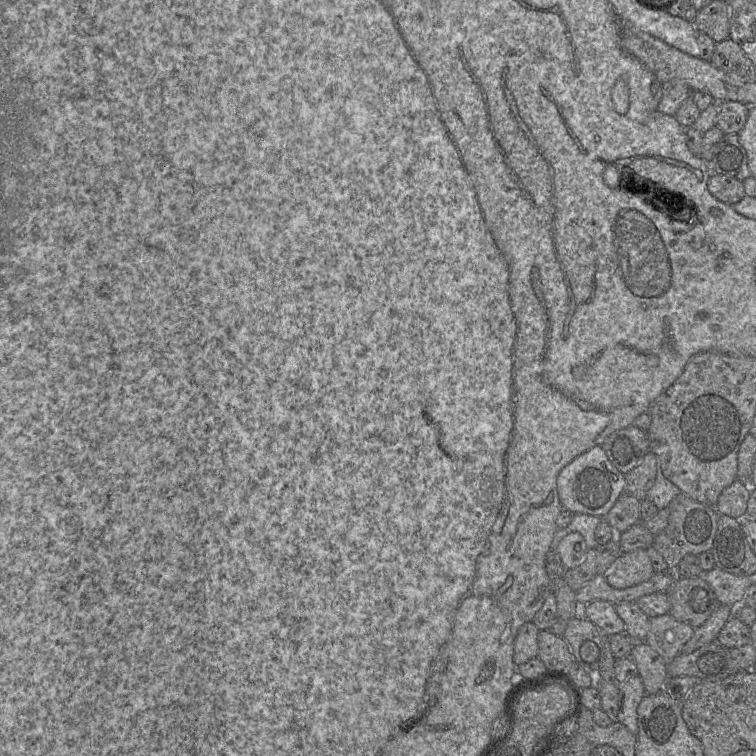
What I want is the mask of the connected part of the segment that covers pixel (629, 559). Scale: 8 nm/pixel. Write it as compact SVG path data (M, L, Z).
M646 549L622 553L605 575L615 589L626 589L648 581L654 574Z

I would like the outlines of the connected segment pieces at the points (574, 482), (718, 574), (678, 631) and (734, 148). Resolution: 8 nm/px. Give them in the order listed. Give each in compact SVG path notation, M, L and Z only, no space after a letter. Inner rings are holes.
M595 446L577 456L560 471L557 491L562 508L573 514L605 518L616 500L625 492L625 475L611 464L601 446Z
M714 567L702 574L710 585L720 605L738 607L742 604L744 595L751 585L748 576L739 576Z
M669 614L649 619L645 642L663 659L671 661L681 653L682 647L690 640L694 629L676 621Z
M725 134L715 147L715 154L707 163L713 174L744 181L751 176L745 149L737 134Z

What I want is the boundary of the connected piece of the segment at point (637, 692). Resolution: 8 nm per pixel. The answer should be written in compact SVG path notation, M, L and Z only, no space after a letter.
M639 675L629 680L618 683L619 712L615 720L625 725L628 730L637 736L638 734L638 706L646 695L645 687Z

